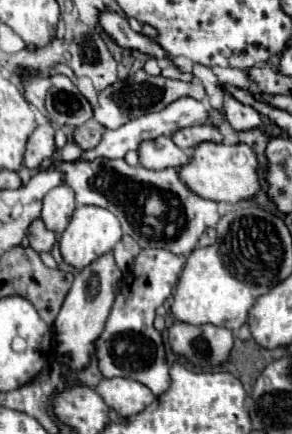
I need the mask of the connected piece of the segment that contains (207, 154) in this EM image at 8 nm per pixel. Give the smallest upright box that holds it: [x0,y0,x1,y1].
[179,142,259,204]

